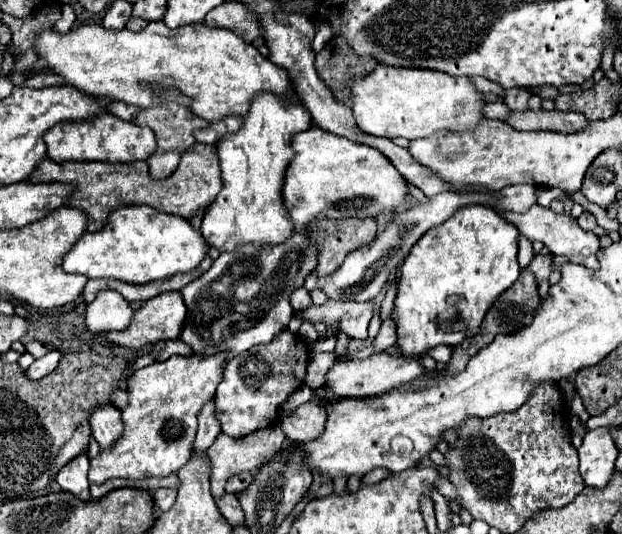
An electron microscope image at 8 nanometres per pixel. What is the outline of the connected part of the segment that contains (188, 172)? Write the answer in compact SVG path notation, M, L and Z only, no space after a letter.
M195 143L193 149L185 151L181 155L181 163L179 163L177 171L163 181L149 177L147 161L133 161L133 163L103 163L103 161L75 163L75 161L69 161L59 167L51 159L45 159L33 171L29 181L33 181L33 183L61 181L61 183L73 185L75 191L67 205L83 209L87 213L87 217L89 217L87 231L97 231L97 229L105 227L107 217L121 205L151 205L157 211L165 211L171 215L179 215L183 219L191 219L193 215L197 215L199 209L207 207L223 187L223 181L219 175L217 151L215 151L215 147L209 147L203 143Z

